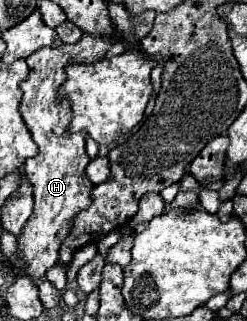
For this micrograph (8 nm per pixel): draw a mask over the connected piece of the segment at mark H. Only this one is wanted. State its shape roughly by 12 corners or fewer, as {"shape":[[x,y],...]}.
{"shape":[[66,47],[26,61],[20,113],[40,153],[18,245],[36,283],[92,205],[86,133],[58,99]]}

